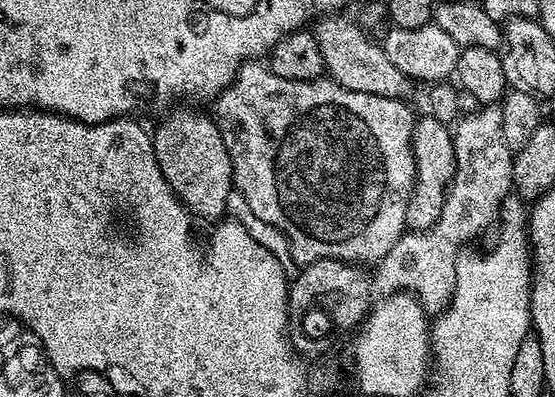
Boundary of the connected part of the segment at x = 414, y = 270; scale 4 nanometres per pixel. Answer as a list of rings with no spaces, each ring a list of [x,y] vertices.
[[[497,104],[482,107],[476,113],[461,118],[453,130],[456,171],[446,193],[444,211],[437,224],[422,233],[407,231],[377,262],[378,274],[373,274],[375,290],[409,291],[418,298],[430,315],[441,315],[450,308],[456,291],[456,267],[460,254],[490,224],[497,222],[514,180],[512,151],[502,138],[502,110]]]

